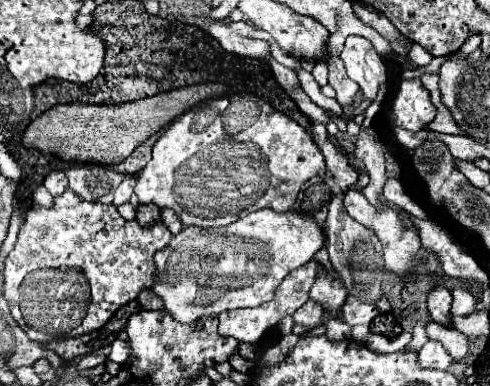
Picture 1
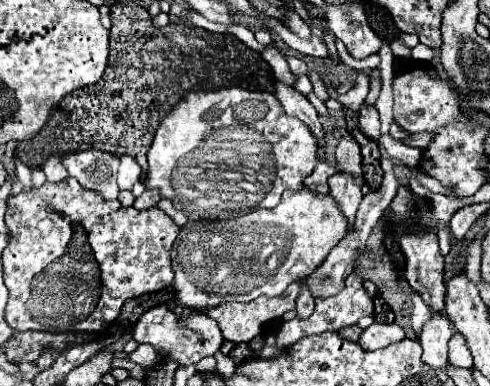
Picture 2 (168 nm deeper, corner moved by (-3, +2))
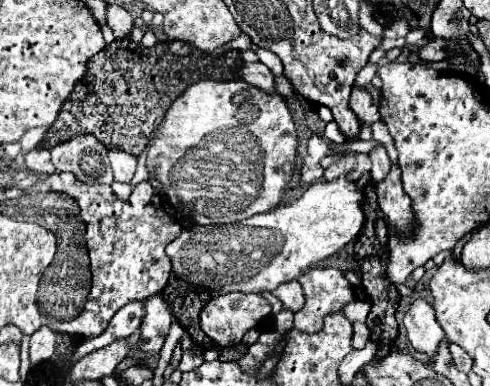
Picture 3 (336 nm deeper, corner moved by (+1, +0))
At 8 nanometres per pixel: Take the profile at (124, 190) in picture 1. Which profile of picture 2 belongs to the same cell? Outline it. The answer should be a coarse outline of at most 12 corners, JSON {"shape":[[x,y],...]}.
{"shape":[[123,155],[117,175],[119,189],[131,191],[141,177],[141,167]]}

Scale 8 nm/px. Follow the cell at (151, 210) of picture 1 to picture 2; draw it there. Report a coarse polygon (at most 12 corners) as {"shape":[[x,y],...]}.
{"shape":[[145,191],[133,207],[143,211],[159,203],[157,191]]}

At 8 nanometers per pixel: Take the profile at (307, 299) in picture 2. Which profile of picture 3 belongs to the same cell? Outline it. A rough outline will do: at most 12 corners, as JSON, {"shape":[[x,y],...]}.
{"shape":[[289,281],[271,291],[285,309],[297,313],[303,305],[303,287]]}

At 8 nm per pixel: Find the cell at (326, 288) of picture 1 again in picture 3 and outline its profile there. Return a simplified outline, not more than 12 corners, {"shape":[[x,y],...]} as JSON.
{"shape":[[379,145],[369,153],[371,177],[385,179],[389,161],[385,149]]}

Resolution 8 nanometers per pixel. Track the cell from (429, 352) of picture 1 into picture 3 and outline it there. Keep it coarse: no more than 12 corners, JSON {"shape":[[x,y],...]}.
{"shape":[[415,299],[403,325],[411,345],[433,359],[445,339],[433,307]]}

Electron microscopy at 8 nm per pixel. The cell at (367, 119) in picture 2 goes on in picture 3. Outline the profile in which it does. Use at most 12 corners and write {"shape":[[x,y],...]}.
{"shape":[[353,87],[349,107],[363,121],[379,121],[379,109],[363,87]]}

